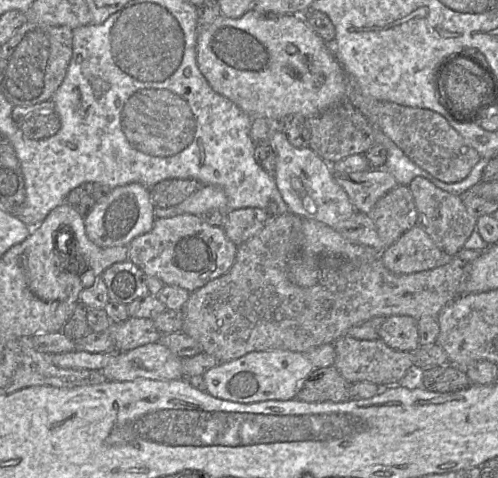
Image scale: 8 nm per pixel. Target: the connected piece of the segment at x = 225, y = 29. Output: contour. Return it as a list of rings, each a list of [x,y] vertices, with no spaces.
[[[254,9],[248,10],[239,18],[218,17],[212,24],[199,29],[196,45],[197,65],[210,87],[218,94],[236,104],[244,113],[253,118],[265,118],[271,123],[276,122],[289,114],[300,114],[312,117],[321,114],[332,105],[344,100],[348,93],[348,76],[337,60],[333,48],[326,43],[303,19],[302,15],[268,16]]]

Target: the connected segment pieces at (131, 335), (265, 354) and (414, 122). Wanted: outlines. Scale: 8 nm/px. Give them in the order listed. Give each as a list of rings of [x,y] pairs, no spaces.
[[[129,316],[125,321],[120,323],[111,323],[108,331],[114,339],[114,348],[125,352],[141,345],[158,342],[162,333],[157,330],[153,319],[149,318],[135,318]]]
[[[291,350],[253,351],[240,358],[219,363],[202,376],[210,395],[238,403],[296,398],[300,383],[315,369],[305,353]]]
[[[377,100],[375,126],[381,128],[421,169],[445,183],[462,181],[482,160],[471,144],[448,124],[447,119],[429,109]]]

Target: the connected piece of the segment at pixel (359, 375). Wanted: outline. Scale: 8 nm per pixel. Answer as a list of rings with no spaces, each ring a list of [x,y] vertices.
[[[343,335],[334,342],[334,347],[336,358],[333,365],[351,383],[368,381],[382,387],[390,387],[414,375],[413,352],[397,351],[379,338],[360,340]]]

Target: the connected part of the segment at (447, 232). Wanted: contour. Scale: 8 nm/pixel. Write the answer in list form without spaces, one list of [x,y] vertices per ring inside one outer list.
[[[422,177],[408,185],[417,209],[417,224],[431,237],[436,246],[449,256],[456,256],[476,227],[477,219],[471,216],[460,196],[441,190]]]

